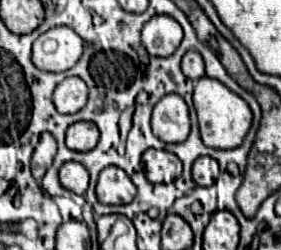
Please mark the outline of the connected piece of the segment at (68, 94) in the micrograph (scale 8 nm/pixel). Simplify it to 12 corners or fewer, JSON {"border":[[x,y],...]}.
{"border":[[77,76],[55,88],[61,114],[75,114],[87,102],[87,84]]}

